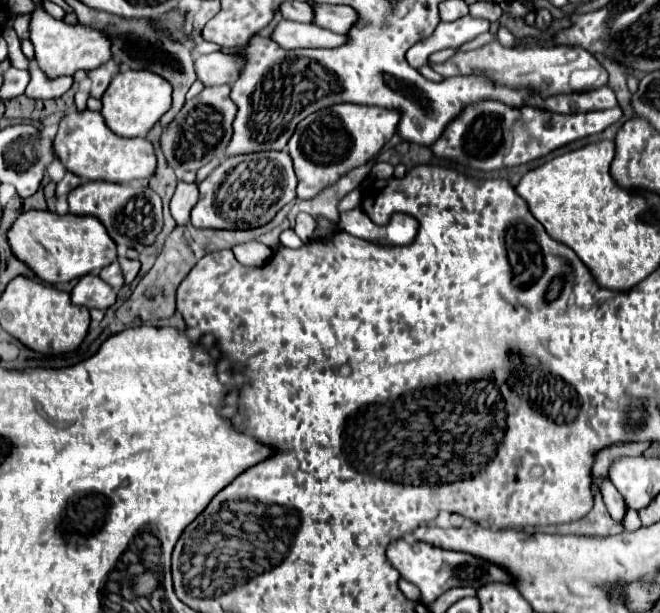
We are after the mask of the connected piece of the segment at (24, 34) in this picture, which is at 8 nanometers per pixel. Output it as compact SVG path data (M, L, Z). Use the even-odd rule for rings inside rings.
M30 13L16 15L13 19L13 29L20 40L29 38Z

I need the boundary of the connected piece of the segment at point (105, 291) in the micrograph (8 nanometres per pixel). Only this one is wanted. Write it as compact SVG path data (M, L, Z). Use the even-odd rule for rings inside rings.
M85 275L79 279L79 283L71 291L71 301L75 305L87 305L97 309L109 309L117 301L117 291L99 279L99 275Z

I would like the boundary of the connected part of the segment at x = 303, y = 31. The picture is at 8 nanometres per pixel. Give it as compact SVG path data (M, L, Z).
M283 19L273 31L273 41L277 41L283 49L305 49L305 47L323 47L333 49L347 43L347 35L335 35L323 27L291 23Z

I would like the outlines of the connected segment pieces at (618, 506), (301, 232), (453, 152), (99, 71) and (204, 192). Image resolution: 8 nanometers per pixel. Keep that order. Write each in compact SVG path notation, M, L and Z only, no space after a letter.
M603 479L599 485L599 491L601 491L601 497L603 497L603 503L605 507L609 509L611 517L615 521L621 521L623 515L625 515L625 503L623 503L623 497L619 495L619 491L613 487L613 483L609 479Z
M301 213L297 217L297 235L303 239L303 243L313 239L313 231L315 231L315 219L307 213Z
M481 101L481 103L475 103L475 105L467 107L467 109L463 109L463 113L431 145L431 151L433 151L435 157L441 157L441 159L447 159L447 161L453 161L453 163L459 163L463 167L477 169L477 171L495 171L495 169L505 169L505 167L517 167L517 165L533 161L533 159L541 159L547 153L559 149L559 147L563 147L563 145L567 145L571 141L601 133L611 123L617 123L621 119L621 115L623 113L621 113L619 107L609 109L609 111L581 113L581 115L557 115L557 113L549 115L549 113L543 113L543 111L541 113L535 111L533 119L521 121L521 111L519 109L511 109L511 107L507 107L507 105L499 103L499 101Z
M109 61L109 63L105 63L105 65L101 65L101 67L97 67L97 69L93 69L89 75L91 75L91 97L95 97L95 99L101 99L101 95L105 93L105 89L107 89L107 85L111 83L111 79L113 79L113 75L119 71L119 65L115 63L115 61Z
M257 151L251 155L227 157L209 177L199 185L199 201L191 211L191 223L195 227L215 227L215 229L253 229L269 223L279 209L297 197L297 175L293 171L291 155L287 151Z

